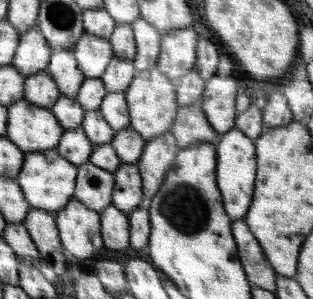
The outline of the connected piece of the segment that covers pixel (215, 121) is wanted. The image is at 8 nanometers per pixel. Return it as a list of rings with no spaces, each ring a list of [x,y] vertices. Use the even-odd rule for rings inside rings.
[[[214,75],[205,81],[202,104],[206,120],[217,133],[235,128],[238,83],[230,76]]]

